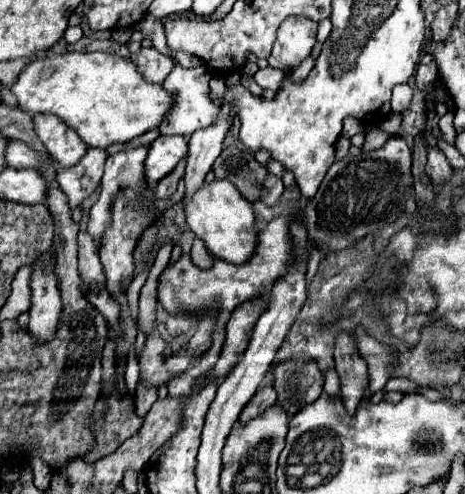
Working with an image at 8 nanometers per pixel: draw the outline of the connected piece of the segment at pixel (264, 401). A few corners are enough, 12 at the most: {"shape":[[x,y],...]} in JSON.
{"shape":[[268,379],[240,413],[240,423],[258,417],[276,403],[276,391]]}

